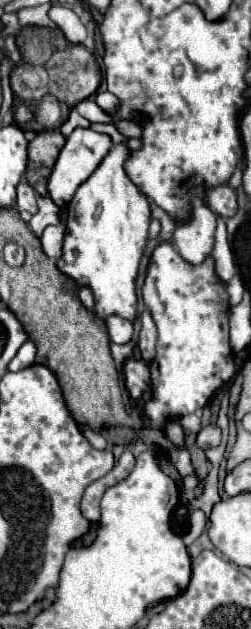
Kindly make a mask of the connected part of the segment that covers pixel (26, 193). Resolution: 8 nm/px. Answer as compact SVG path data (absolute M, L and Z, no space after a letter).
M22 181L18 185L18 197L16 197L16 209L22 213L22 211L28 211L28 213L36 213L38 207L36 207L36 193L32 189L30 183Z

